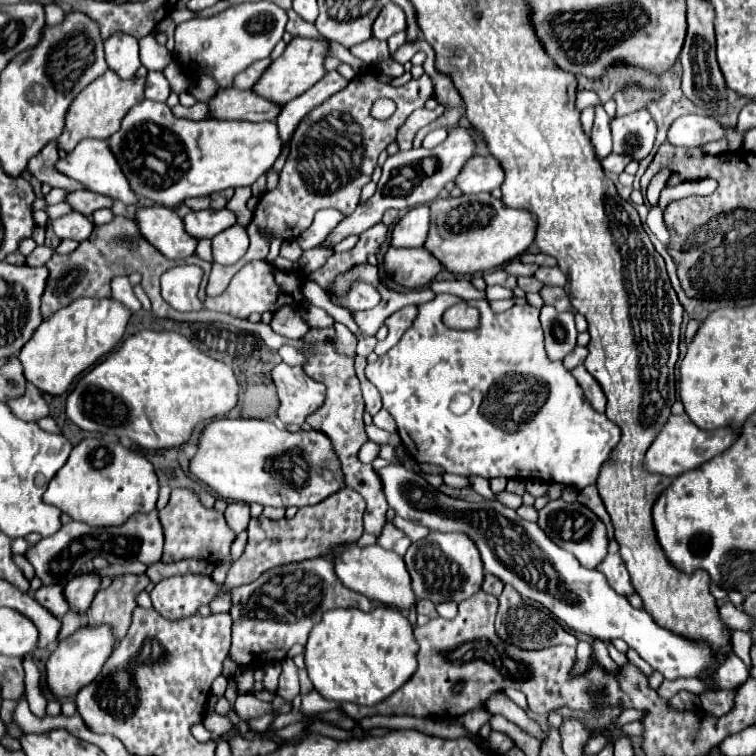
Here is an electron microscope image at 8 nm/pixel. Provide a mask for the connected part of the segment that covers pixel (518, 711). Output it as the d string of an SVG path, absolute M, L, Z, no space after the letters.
M505 693L493 695L493 697L486 702L485 706L489 713L507 717L509 721L513 721L515 725L519 725L519 727L521 727L521 729L525 729L527 733L535 735L539 741L543 741L543 739L545 739L545 733L539 729L539 725L537 725L533 719L529 719L529 717L527 717L527 713L525 713L521 707L517 707L517 705L515 705L515 703L505 695Z

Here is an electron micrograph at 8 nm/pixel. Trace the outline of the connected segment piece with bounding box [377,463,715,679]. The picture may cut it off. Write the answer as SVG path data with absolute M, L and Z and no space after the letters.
M397 463L377 469L377 475L381 479L387 503L397 515L415 521L429 531L465 533L477 545L483 569L487 573L517 589L521 597L539 601L567 629L591 635L601 641L623 639L665 679L699 677L699 673L715 661L707 643L681 639L681 635L659 627L651 619L651 615L631 607L623 595L611 591L603 573L599 573L597 569L581 567L575 555L563 551L561 547L555 547L555 543L551 543L551 539L543 535L537 523L525 521L523 525L523 519L515 515L513 509L497 501L469 503L447 497L437 487L429 485L423 477Z

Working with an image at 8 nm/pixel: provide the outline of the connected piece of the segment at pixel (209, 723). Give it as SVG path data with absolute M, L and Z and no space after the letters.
M207 715L203 719L203 725L213 735L223 735L223 733L227 733L231 729L231 721L227 717L223 717L223 715Z

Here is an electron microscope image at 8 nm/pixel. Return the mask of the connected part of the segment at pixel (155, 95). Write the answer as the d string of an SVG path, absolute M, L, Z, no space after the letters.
M151 71L147 73L147 87L145 87L145 97L151 101L167 101L171 89L163 73Z

